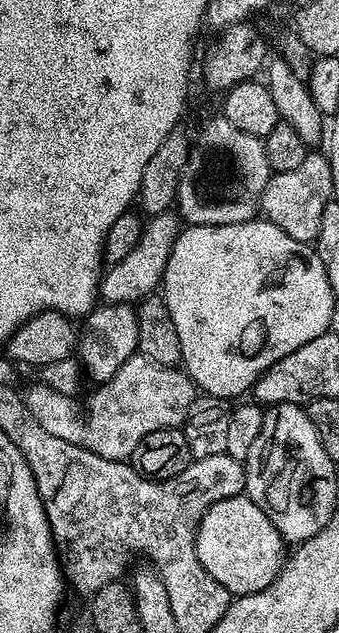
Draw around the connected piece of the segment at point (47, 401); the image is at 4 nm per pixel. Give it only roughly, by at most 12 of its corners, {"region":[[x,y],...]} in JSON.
{"region":[[140,355],[89,397],[34,383],[40,426],[103,459],[184,426],[188,373]]}

